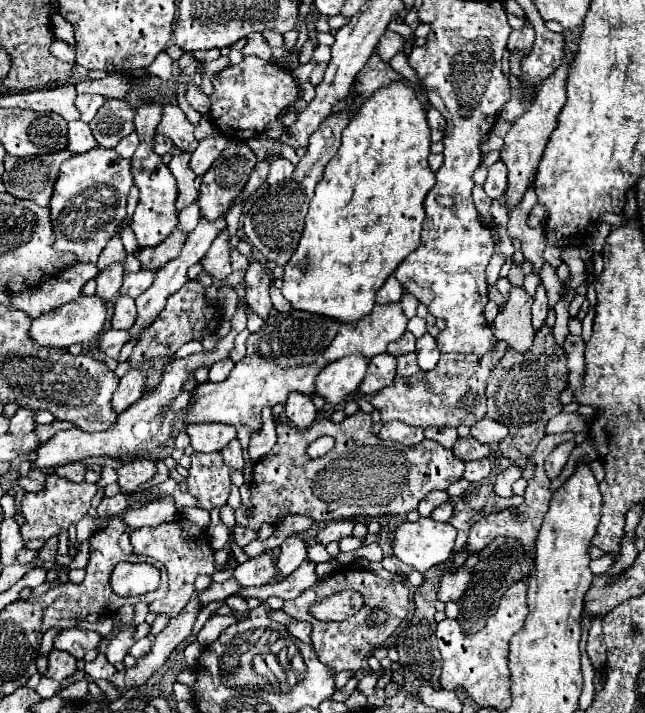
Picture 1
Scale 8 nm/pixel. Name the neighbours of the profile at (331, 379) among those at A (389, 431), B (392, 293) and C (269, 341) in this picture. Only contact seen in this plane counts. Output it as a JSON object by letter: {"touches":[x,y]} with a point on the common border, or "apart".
{"A":"apart","B":"apart","C":{"touches":[317,375]}}

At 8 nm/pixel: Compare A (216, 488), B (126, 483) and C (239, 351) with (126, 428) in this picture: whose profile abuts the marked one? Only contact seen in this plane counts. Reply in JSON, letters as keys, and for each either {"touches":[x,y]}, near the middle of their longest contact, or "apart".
{"A":"apart","B":{"touches":[135,458]},"C":{"touches":[233,345]}}

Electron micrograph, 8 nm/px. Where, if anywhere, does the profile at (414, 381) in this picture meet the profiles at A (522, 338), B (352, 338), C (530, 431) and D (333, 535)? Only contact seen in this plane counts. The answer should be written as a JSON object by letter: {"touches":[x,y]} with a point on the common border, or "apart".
{"A":{"touches":[504,341]},"B":"apart","C":{"touches":[487,381]},"D":"apart"}

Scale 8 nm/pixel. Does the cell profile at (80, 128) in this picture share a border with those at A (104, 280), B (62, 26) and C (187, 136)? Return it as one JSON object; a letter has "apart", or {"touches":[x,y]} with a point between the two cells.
{"A":"apart","B":"apart","C":"apart"}

